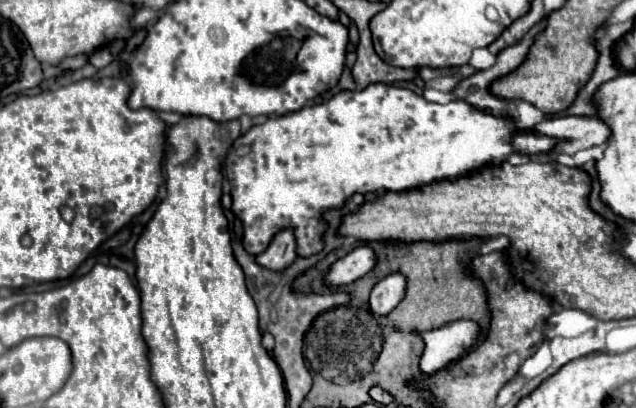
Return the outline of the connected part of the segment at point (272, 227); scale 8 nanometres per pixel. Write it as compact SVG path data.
M383 83L369 85L363 91L341 91L321 105L303 107L275 119L269 117L265 123L253 125L243 133L231 145L225 159L225 177L231 183L233 197L231 209L243 221L243 247L247 253L259 255L277 231L293 227L297 253L309 257L323 249L321 235L325 223L321 213L331 207L341 207L353 193L405 191L439 179L455 179L491 163L499 165L513 153L529 157L541 155L555 145L549 137L517 133L517 127L509 127L509 123L509 119L473 109L465 101L451 101L447 105L429 103L409 89Z

